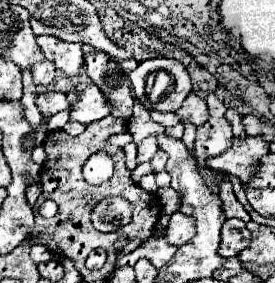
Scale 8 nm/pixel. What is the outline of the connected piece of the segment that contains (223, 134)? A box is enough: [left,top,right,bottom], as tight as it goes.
[195,94,231,164]

